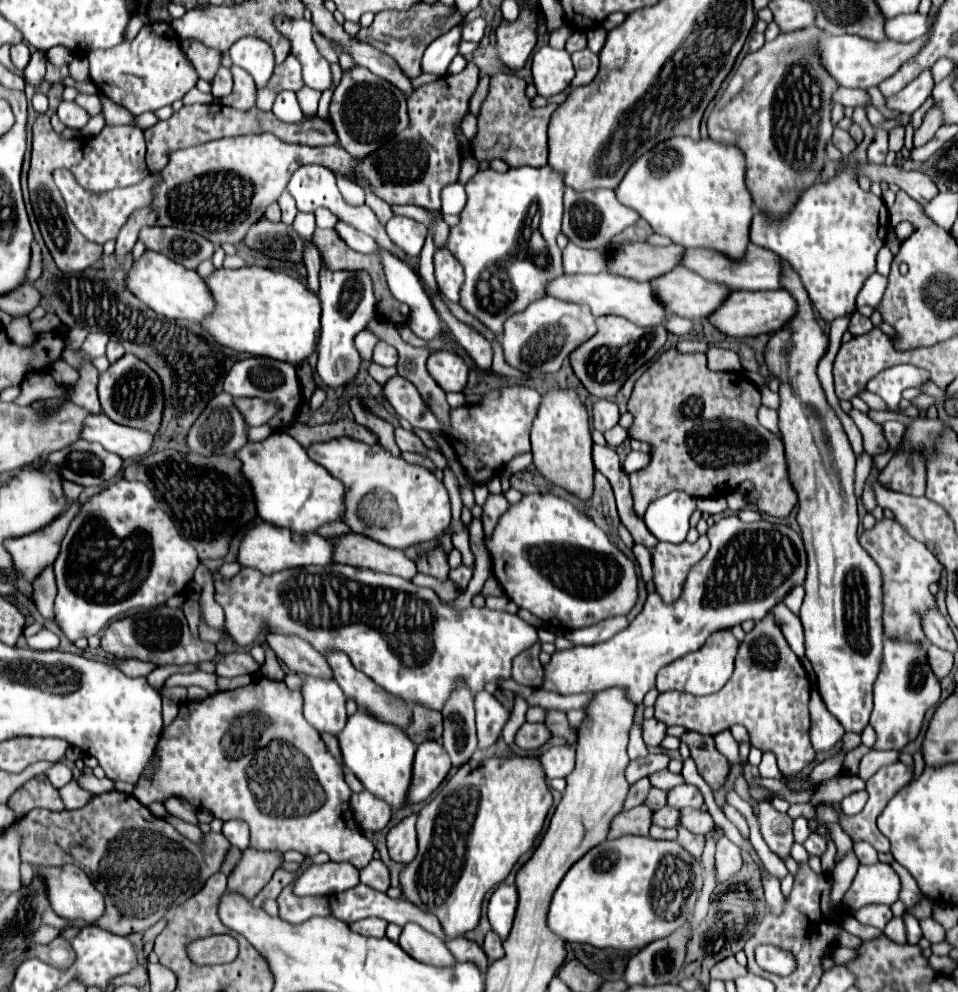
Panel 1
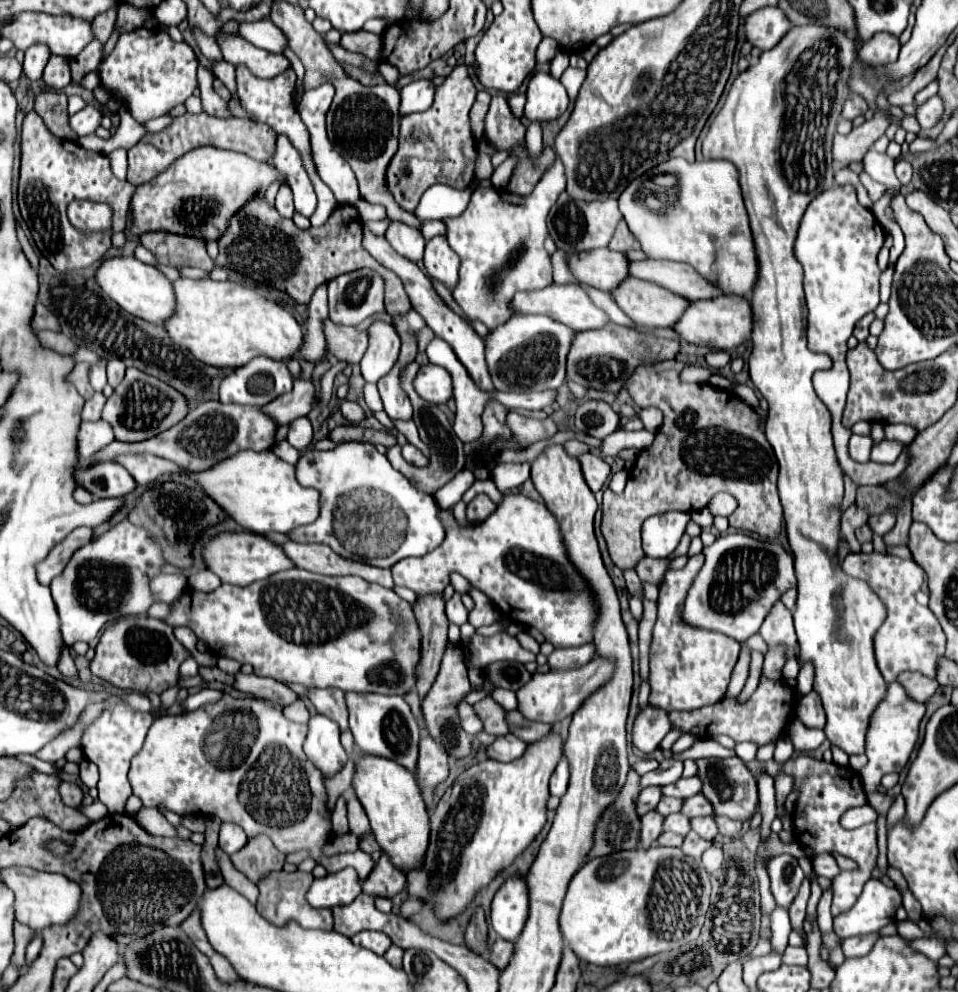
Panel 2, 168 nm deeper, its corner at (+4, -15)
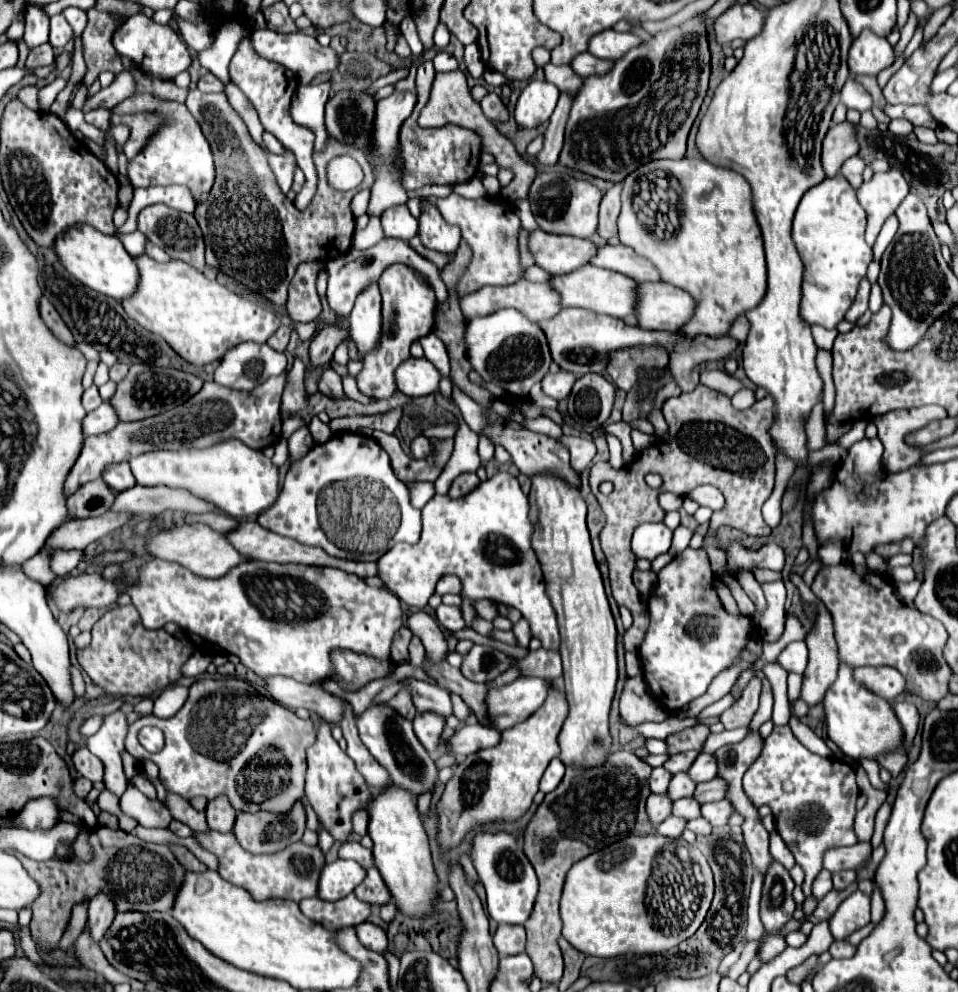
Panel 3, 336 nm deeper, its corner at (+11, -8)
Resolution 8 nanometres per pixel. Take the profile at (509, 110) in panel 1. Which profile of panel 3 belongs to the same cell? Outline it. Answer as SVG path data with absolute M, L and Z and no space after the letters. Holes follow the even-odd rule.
M488 92L482 102L480 102L480 108L484 112L484 116L490 120L490 122L508 122L508 108L506 104L502 102L502 98L494 92Z

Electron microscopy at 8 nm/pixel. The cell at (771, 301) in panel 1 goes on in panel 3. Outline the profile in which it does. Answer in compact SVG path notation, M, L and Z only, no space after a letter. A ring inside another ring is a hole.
M640 284L640 308L636 316L648 330L680 330L692 320L696 300L672 284Z

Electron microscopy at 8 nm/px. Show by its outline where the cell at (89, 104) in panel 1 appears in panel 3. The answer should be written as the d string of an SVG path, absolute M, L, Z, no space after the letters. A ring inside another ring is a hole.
M96 110L96 112L90 112L90 114L86 116L86 122L94 124L94 126L100 128L102 132L106 132L108 126L110 126L110 112L108 112L108 110Z

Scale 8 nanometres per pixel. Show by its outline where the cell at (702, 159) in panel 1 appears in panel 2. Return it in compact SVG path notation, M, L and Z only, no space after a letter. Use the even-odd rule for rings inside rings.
M671 161L673 175L667 175L667 171L655 171L653 167L643 175L643 185L641 179L635 179L621 193L619 211L623 213L629 231L641 243L647 257L687 263L699 275L703 275L703 279L711 279L715 287L723 287L727 295L747 297L751 287L755 287L755 243L751 239L749 217L741 197L737 167L733 167L729 161ZM637 193L643 195L647 205L637 199ZM663 207L669 207L665 215L653 213L663 211Z

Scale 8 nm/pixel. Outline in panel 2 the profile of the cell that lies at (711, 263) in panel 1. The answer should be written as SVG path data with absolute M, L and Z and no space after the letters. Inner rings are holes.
M663 259L631 261L631 277L657 283L675 295L683 295L687 301L723 295L717 287L713 287L701 275L697 275L689 265L677 261L663 261Z

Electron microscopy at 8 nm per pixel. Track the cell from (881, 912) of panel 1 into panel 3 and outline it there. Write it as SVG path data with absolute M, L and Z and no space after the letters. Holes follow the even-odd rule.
M834 940L830 946L832 958L852 958L856 954L856 946L852 946L846 940Z

